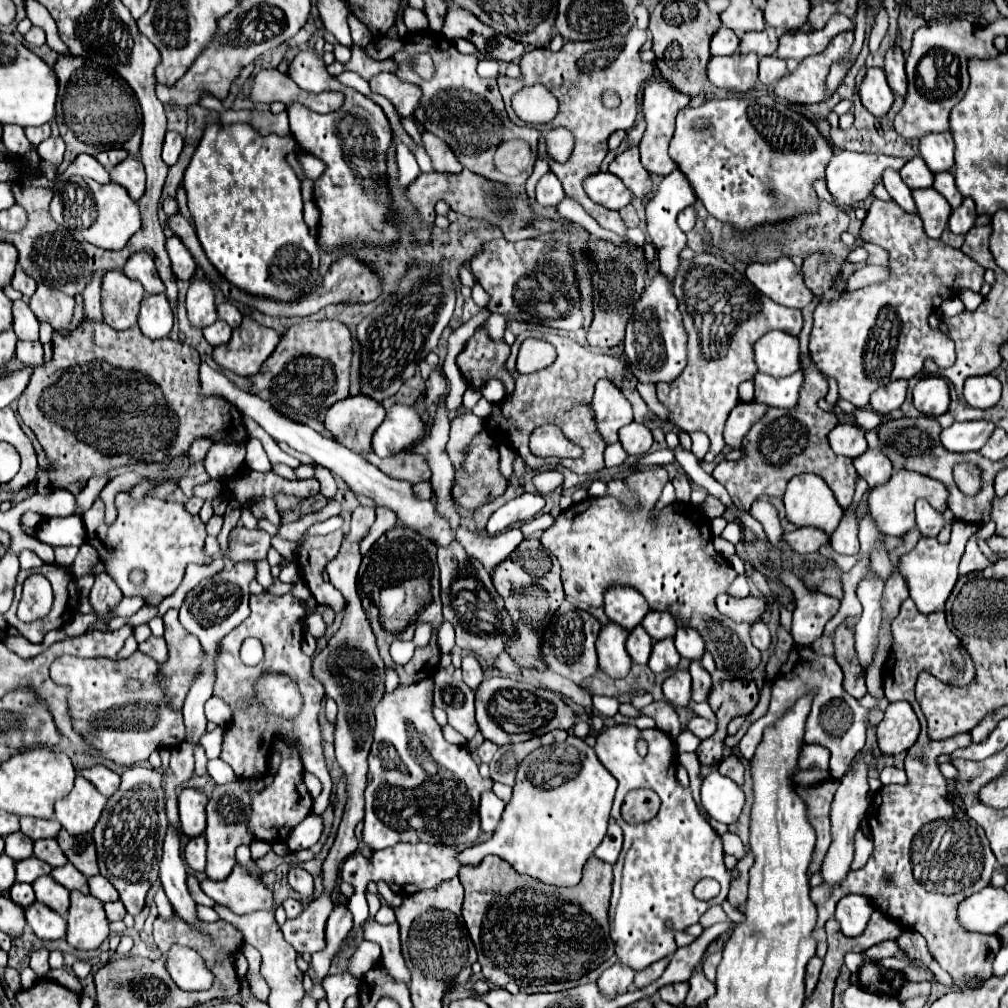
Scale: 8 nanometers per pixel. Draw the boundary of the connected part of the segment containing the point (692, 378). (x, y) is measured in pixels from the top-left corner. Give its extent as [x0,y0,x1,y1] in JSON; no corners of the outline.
[656,253,802,463]

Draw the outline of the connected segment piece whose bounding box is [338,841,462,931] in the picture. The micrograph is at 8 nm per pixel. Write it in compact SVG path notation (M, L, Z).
M396 843L394 847L386 847L384 851L374 851L370 857L364 857L362 853L354 853L350 855L342 867L338 877L350 885L354 885L354 895L348 901L348 909L354 915L354 929L358 931L358 927L362 927L362 923L366 921L366 911L362 911L362 895L364 889L370 881L378 883L384 881L390 885L396 885L402 893L412 895L418 891L428 891L428 889L436 889L442 881L450 881L452 877L458 875L458 869L462 867L462 863L458 861L462 847L456 845L432 845L432 843Z

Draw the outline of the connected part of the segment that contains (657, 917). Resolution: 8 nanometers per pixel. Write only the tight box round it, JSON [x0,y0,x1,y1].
[596,725,730,971]

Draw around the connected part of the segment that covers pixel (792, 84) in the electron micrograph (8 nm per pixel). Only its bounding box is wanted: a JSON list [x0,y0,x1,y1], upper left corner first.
[776,31,854,105]

